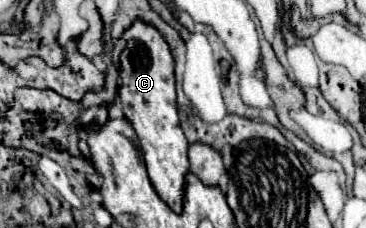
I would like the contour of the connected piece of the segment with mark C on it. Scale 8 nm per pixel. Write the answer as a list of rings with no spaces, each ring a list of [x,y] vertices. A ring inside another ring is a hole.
[[[139,19],[129,29],[123,31],[123,41],[127,45],[121,51],[119,59],[121,61],[119,97],[125,103],[125,117],[137,131],[141,153],[155,191],[173,211],[181,211],[185,173],[189,171],[189,159],[187,159],[189,141],[185,139],[183,129],[179,125],[179,113],[175,101],[175,75],[173,75],[175,61],[171,49],[163,39],[163,35],[153,25],[147,25]]]

